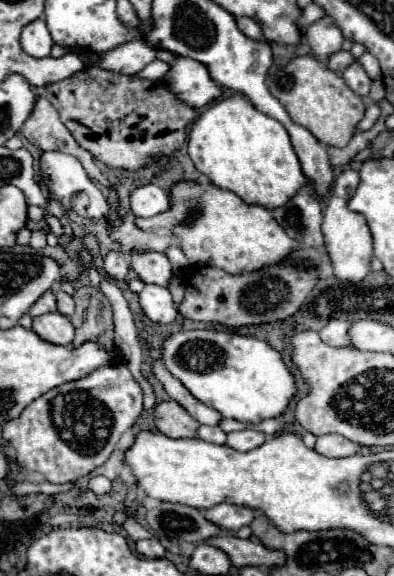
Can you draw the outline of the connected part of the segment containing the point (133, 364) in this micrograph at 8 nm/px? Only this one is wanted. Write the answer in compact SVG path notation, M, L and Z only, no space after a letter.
M101 277L101 291L113 303L115 345L119 345L119 349L121 349L121 353L125 357L127 369L131 371L131 375L141 385L141 389L143 389L143 405L149 411L149 409L155 407L155 391L153 391L153 385L143 375L143 353L141 353L141 347L139 347L139 333L137 333L137 327L135 327L133 313L129 309L127 299L121 293L121 289L111 279Z

